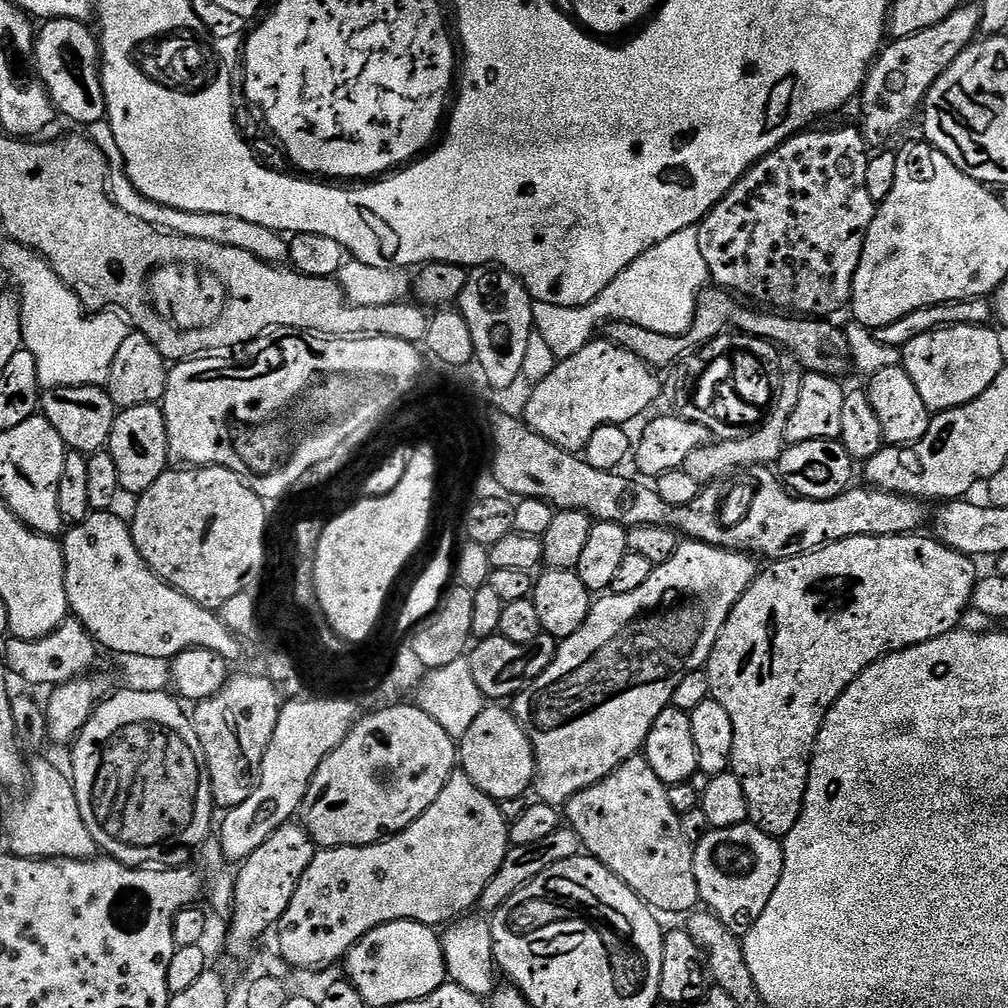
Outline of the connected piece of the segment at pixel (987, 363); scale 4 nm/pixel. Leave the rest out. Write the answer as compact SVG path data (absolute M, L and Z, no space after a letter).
M967 324L939 328L930 334L914 338L902 349L902 366L910 374L922 402L933 413L949 412L966 402L974 402L1006 366L1000 336L992 326Z

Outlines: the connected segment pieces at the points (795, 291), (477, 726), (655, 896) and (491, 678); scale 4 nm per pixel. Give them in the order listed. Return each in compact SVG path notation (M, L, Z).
M859 127L832 128L829 132L812 132L816 130L801 130L782 142L770 154L758 161L745 176L706 214L706 218L698 225L698 246L702 246L702 258L706 258L708 275L716 280L721 289L729 293L741 292L760 304L769 304L769 309L779 310L784 314L795 314L800 318L832 318L840 307L847 305L852 298L852 283L858 270L858 262L862 258L862 246L866 242L866 234L870 230L870 222L874 218L878 204L870 198L870 190L866 190L866 166L870 159L869 145L866 136Z
M485 706L482 714L474 718L474 726L466 730L466 734L458 740L458 764L466 775L493 800L518 800L525 794L524 791L533 787L536 778L536 755L532 749L532 743L522 726L516 721L516 717L504 706Z
M637 754L618 766L604 780L574 794L566 805L566 820L578 834L583 851L605 864L623 884L634 890L634 894L641 896L649 908L660 914L688 914L701 903L698 882L694 878L694 845L686 838L686 834L682 834L681 816L676 813L674 806L670 806L668 789L669 785L663 784L658 774L650 770L650 762Z
M497 634L485 640L476 640L471 645L468 661L470 670L474 670L474 682L478 682L478 690L482 690L485 698L492 702L508 702L523 688L530 686L534 678L550 666L550 662L554 662L557 647L556 637L547 634L539 636L530 646L518 646L518 642L510 642Z

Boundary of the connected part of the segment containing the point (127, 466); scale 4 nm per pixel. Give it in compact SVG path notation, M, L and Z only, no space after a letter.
M147 404L117 411L106 450L114 458L114 466L118 466L118 482L125 493L139 494L150 490L170 464L163 407Z

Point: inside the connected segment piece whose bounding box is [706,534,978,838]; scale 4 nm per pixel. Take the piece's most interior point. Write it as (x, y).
(807, 628)

